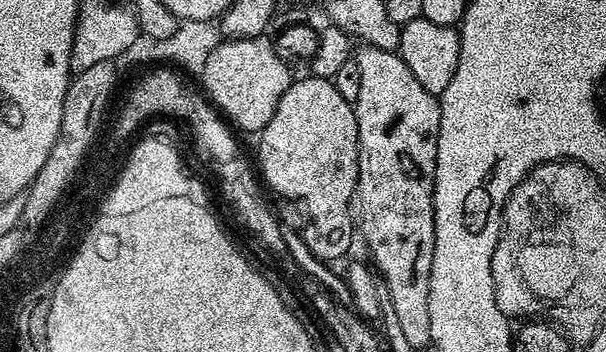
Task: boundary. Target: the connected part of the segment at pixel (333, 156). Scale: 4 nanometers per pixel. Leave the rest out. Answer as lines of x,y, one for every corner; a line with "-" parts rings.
312,75
292,80
285,95
281,95
281,103
277,103
277,111
273,111
273,119
257,140
257,169
266,188
291,201
300,201
307,208
311,226
302,230
305,243
320,260
335,263
350,251
351,233
353,237
359,132
352,102
341,99
334,80

